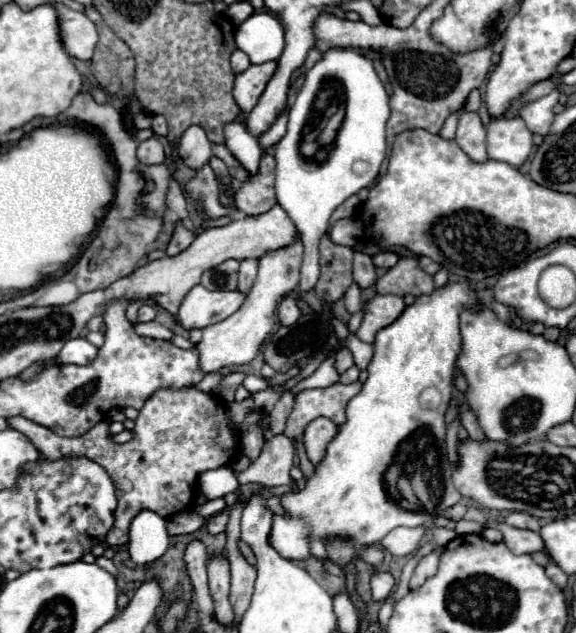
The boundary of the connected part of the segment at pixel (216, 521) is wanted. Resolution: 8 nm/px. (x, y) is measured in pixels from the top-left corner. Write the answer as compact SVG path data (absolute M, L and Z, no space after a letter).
M224 509L224 511L220 511L220 513L212 515L212 517L208 517L206 527L208 527L208 531L212 535L216 535L216 533L222 533L226 529L226 523L228 523L228 509Z

